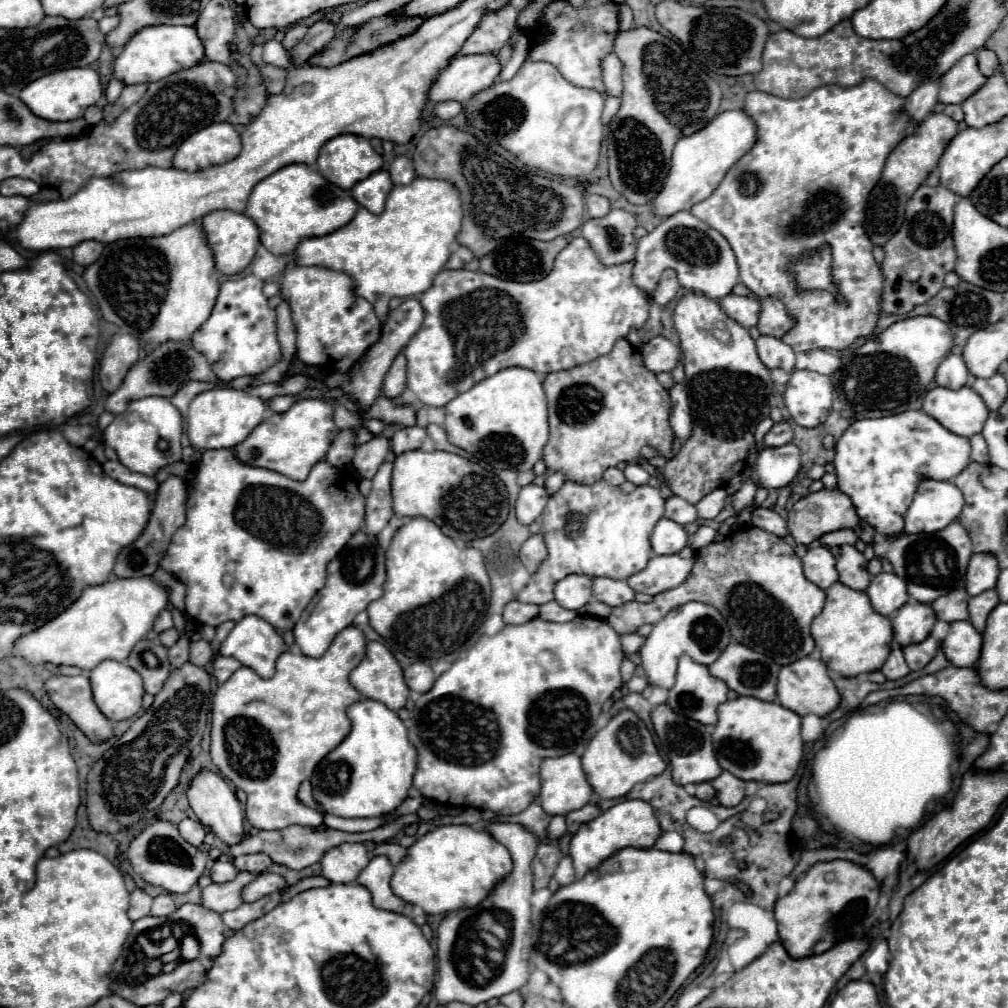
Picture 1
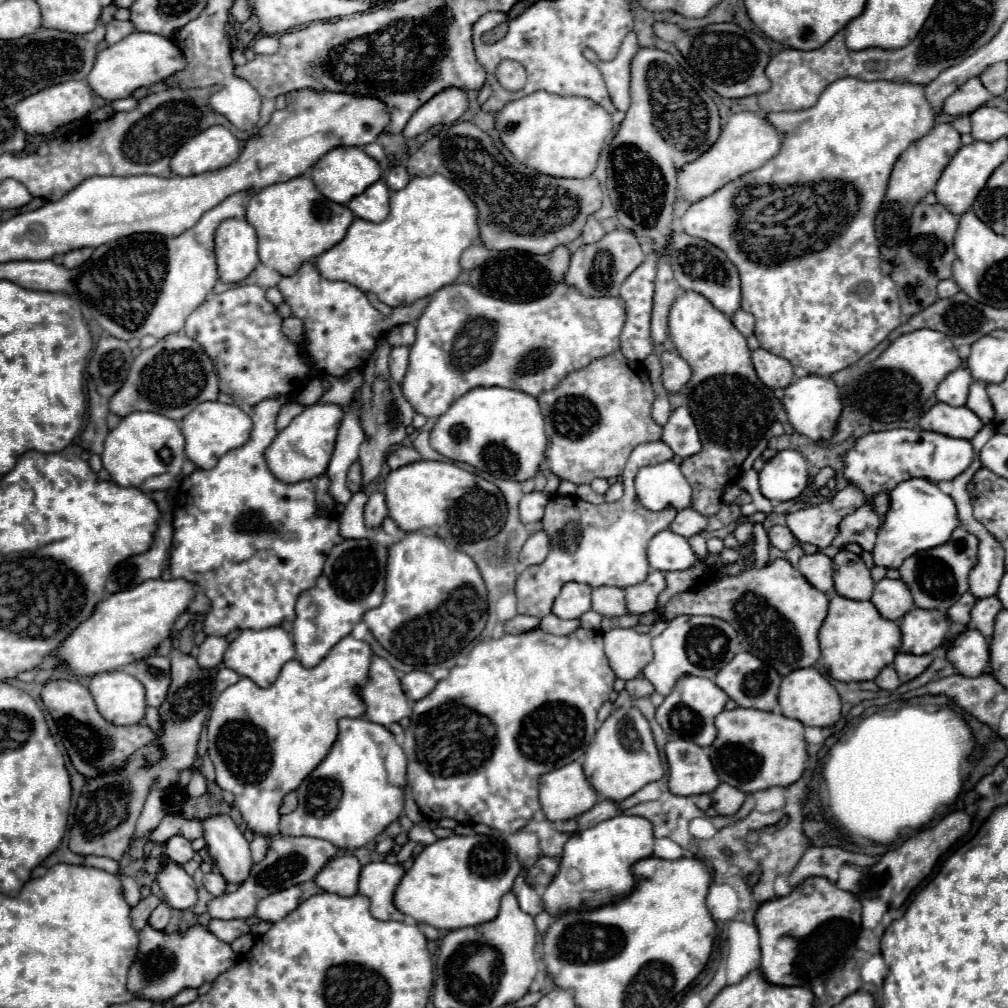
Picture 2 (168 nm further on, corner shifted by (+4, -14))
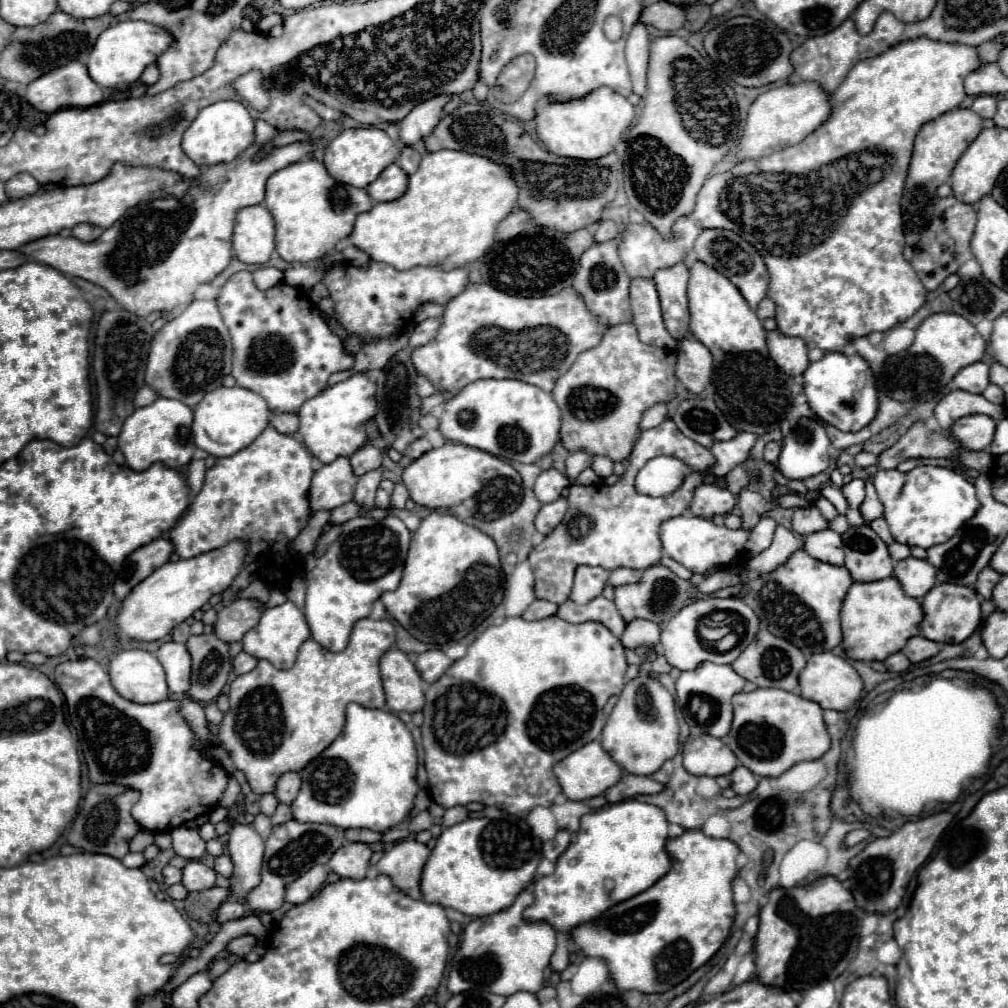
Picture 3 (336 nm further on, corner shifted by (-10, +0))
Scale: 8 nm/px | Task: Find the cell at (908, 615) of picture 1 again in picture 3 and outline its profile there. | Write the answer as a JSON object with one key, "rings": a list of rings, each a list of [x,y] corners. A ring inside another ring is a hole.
{"rings":[[[944,582],[934,586],[924,598],[922,598],[922,608],[924,608],[924,620],[922,620],[922,636],[934,642],[944,642],[944,644],[960,644],[966,638],[972,636],[972,632],[980,626],[982,612],[980,612],[980,600],[974,588],[954,584],[954,582]]]}

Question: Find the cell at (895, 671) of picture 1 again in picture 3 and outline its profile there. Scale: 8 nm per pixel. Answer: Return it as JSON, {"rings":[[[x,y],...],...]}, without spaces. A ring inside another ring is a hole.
{"rings":[[[896,652],[896,654],[890,654],[890,656],[884,660],[884,666],[886,666],[886,670],[890,670],[890,672],[904,672],[904,670],[908,670],[910,660],[908,660],[902,652]]]}

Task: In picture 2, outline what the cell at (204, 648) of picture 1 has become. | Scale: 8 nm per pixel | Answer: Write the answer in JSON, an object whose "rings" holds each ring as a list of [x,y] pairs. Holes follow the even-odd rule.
{"rings":[[[206,636],[206,640],[200,644],[200,652],[196,656],[200,668],[216,668],[222,662],[226,648],[228,648],[226,638]]]}

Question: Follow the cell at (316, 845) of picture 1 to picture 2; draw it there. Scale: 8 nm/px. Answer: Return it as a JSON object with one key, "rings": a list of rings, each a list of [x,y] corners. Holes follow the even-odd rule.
{"rings":[[[256,836],[252,842],[250,842],[250,850],[252,850],[252,862],[258,864],[264,860],[266,852],[268,852],[268,842],[264,836]]]}

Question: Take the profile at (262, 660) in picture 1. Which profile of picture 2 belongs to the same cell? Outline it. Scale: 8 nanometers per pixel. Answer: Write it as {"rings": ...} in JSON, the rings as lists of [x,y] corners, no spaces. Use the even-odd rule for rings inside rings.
{"rings":[[[280,626],[276,628],[264,628],[264,630],[242,630],[234,642],[228,644],[228,650],[224,654],[224,666],[232,668],[244,678],[250,678],[260,688],[268,688],[280,674],[282,666],[296,658],[294,644],[288,632],[284,632]]]}

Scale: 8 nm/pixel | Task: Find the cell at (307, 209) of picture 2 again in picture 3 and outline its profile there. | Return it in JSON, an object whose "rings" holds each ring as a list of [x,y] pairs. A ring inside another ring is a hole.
{"rings":[[[314,158],[294,162],[266,182],[264,206],[276,222],[276,252],[292,264],[312,264],[332,252],[342,238],[352,234],[356,216],[368,212],[372,204],[366,190],[336,182]]]}

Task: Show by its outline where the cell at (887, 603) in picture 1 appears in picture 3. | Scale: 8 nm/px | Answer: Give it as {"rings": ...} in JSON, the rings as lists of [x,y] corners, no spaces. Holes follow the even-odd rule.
{"rings":[[[906,558],[894,568],[894,576],[912,598],[922,598],[936,582],[936,568],[928,560]]]}

